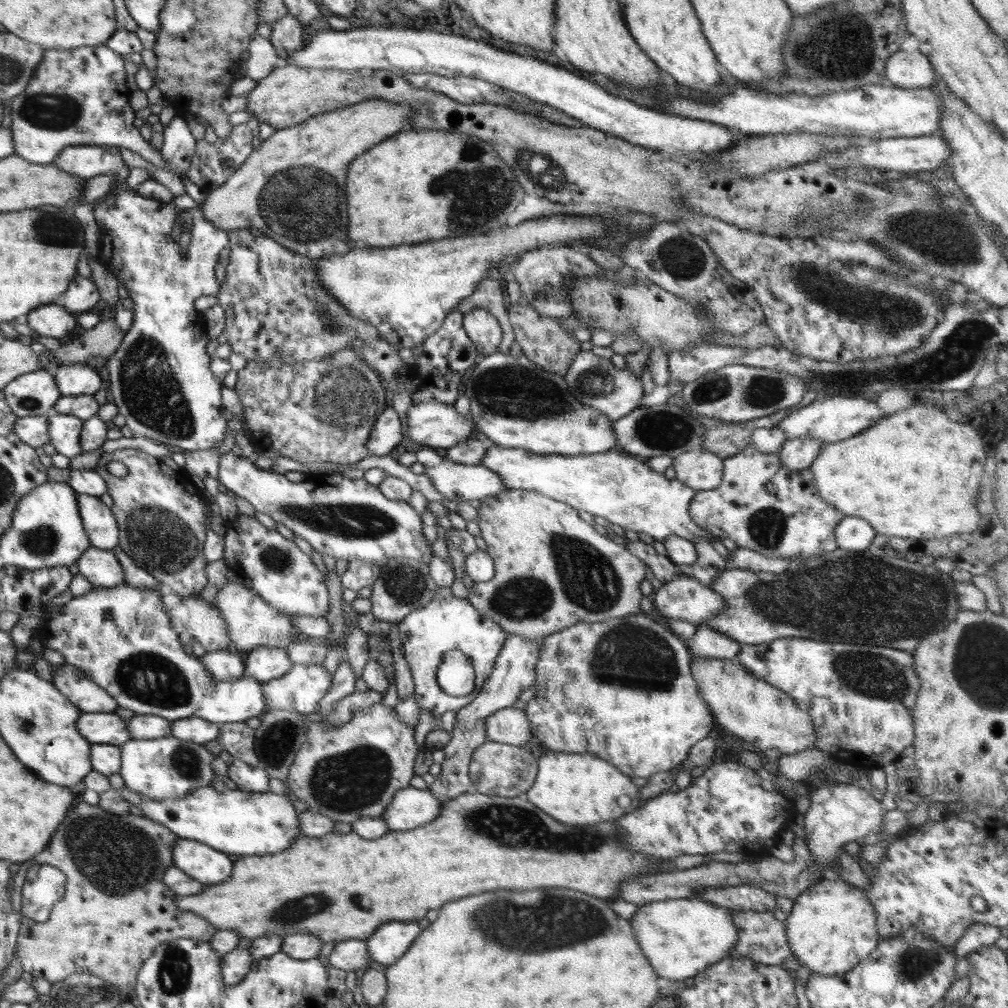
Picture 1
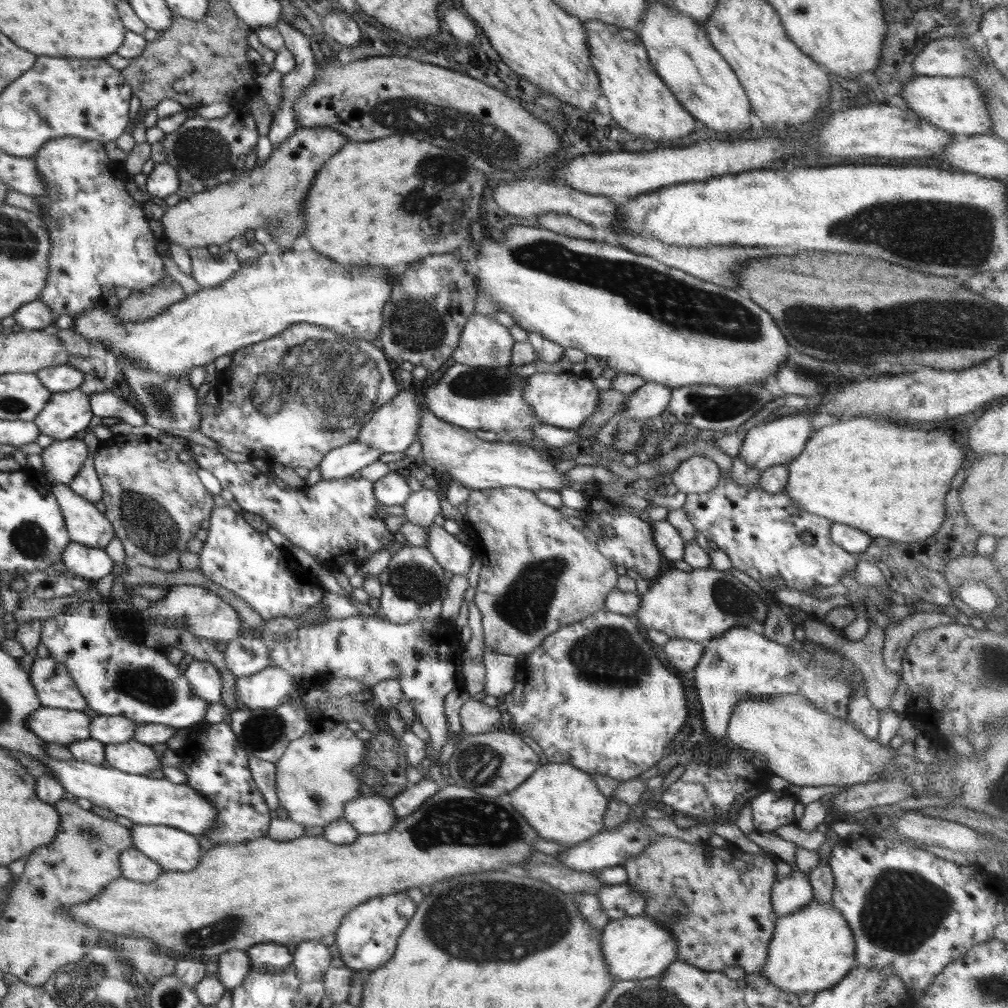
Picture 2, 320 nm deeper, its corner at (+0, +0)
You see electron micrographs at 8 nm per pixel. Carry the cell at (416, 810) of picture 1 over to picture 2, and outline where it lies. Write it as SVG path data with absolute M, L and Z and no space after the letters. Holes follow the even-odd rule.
M384 793L369 794L368 796L360 796L353 801L347 802L342 819L346 819L359 834L374 834L388 832L397 822L395 810L391 807L392 799Z

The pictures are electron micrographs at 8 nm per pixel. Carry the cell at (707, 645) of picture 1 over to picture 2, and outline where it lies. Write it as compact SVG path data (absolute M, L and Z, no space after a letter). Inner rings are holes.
M669 639L662 645L664 660L678 672L692 672L693 668L700 662L704 652L704 642L686 639Z

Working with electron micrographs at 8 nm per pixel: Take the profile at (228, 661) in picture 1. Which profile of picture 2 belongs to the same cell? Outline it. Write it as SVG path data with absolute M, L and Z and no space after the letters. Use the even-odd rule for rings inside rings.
M194 659L188 664L184 675L188 679L194 695L198 695L210 703L221 700L221 674L211 662Z

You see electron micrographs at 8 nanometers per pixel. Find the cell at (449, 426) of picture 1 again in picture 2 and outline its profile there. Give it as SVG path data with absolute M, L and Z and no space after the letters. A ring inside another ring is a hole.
M405 389L383 404L358 433L357 442L367 444L382 453L404 453L416 440L417 430L421 421L419 406L422 405L420 394Z

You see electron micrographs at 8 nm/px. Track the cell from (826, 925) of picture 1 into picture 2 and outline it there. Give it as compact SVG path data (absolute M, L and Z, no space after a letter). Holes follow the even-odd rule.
M812 900L802 909L778 917L768 946L768 958L760 973L774 987L798 995L806 991L820 993L835 986L855 966L856 941L850 924L831 902L823 904Z

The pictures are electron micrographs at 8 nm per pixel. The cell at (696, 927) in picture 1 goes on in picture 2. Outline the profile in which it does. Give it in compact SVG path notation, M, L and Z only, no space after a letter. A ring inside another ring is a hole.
M636 915L610 920L602 931L602 955L606 959L607 969L612 979L640 980L652 978L666 968L678 962L678 943L672 931L658 925L654 919Z

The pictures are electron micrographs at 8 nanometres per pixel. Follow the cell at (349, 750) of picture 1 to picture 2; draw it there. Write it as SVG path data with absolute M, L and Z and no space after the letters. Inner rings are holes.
M335 719L331 722L315 720L313 729L306 731L300 738L288 744L286 752L275 762L276 792L279 805L286 810L289 819L304 826L329 825L341 818L347 802L353 801L360 794L361 779L353 773L356 765L365 761L368 753L366 741L358 739L354 731L346 726L346 719Z

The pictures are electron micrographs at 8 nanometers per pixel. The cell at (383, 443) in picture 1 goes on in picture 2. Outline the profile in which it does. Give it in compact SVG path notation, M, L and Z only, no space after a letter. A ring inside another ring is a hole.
M353 441L331 451L322 460L318 470L320 470L322 481L353 477L362 468L380 460L382 454L384 454L382 451L367 444Z

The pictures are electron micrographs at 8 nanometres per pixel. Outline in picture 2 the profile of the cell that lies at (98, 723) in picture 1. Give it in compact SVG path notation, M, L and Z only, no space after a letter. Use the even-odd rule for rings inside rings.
M40 708L29 718L29 728L45 742L70 745L91 738L93 719L80 710Z

